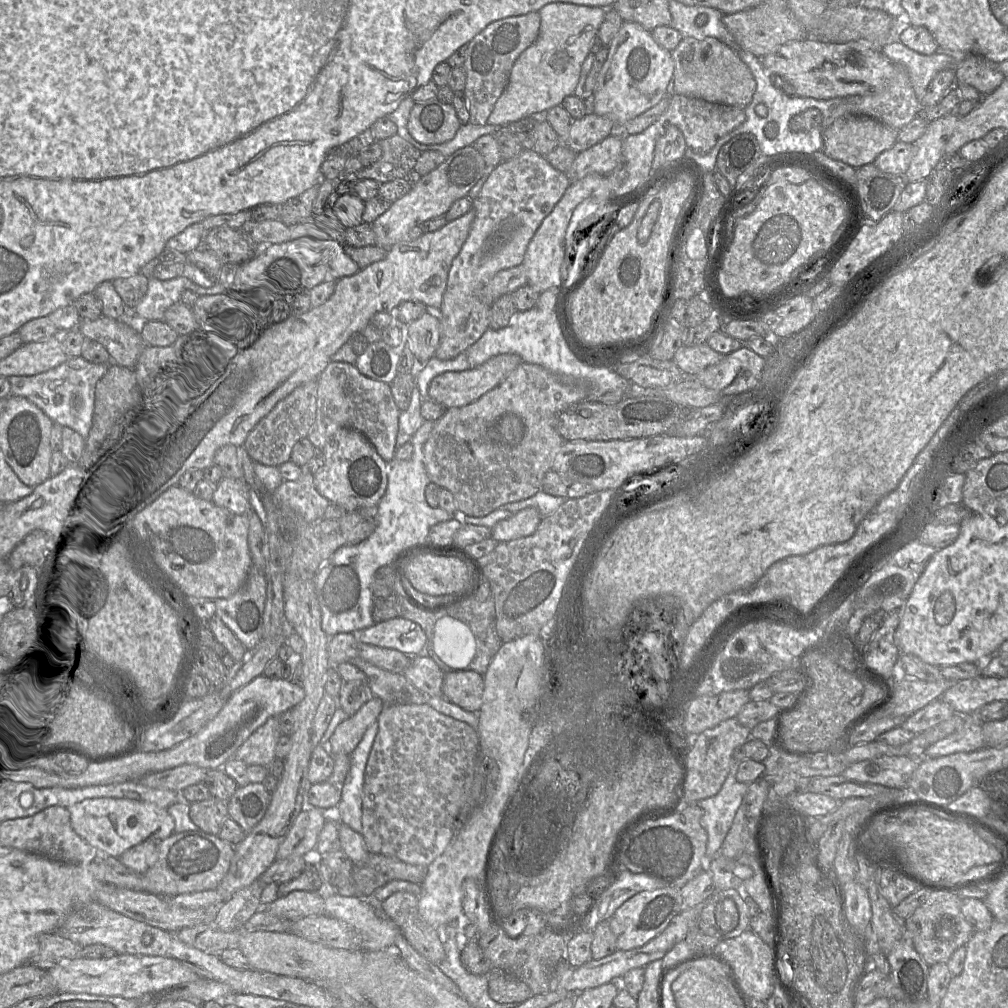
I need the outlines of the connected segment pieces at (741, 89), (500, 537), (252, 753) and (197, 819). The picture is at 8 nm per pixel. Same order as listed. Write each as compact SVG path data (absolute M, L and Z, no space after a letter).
M684 38L672 51L675 94L699 98L707 102L747 107L756 91L756 81L749 67L720 40Z
M525 508L496 523L492 528L491 538L497 542L505 542L530 536L541 521L542 516L536 508Z
M270 717L237 749L235 758L247 766L267 766L276 756L275 748L281 736L278 717Z
M211 796L203 801L190 803L189 817L203 832L217 835L228 817L227 801Z

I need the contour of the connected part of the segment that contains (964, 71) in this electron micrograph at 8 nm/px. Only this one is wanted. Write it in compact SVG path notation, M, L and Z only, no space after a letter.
M967 55L956 69L956 81L974 87L982 96L988 95L1005 78L994 64L978 55Z

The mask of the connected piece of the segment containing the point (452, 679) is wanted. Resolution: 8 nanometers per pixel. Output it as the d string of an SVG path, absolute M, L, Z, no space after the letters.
M471 670L446 672L442 695L466 711L477 713L482 706L483 675Z

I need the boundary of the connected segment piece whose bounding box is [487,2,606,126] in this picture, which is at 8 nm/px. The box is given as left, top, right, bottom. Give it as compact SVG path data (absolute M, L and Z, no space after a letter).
M551 2L538 12L541 17L539 35L515 61L508 84L487 119L489 125L509 125L533 113L561 105L565 97L574 95L582 64L590 53L606 8Z

